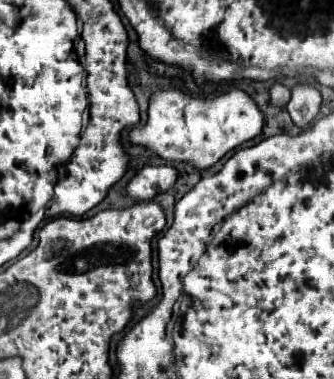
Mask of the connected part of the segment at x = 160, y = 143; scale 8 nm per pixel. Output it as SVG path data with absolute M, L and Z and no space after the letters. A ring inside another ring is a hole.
M177 89L155 91L149 101L149 119L143 129L133 129L131 143L143 145L165 161L187 161L197 169L215 165L227 151L257 137L265 117L255 101L241 89L231 89L209 99L193 97Z

